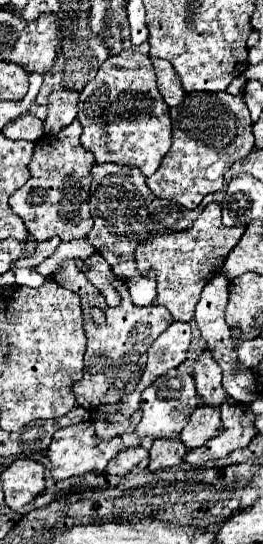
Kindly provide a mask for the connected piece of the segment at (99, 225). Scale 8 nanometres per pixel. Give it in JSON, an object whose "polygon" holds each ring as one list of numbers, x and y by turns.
{"polygon":[[97,164,91,170,91,216,95,220,93,230,87,236,87,242,111,264,127,262,135,258,135,250,139,244,147,242,153,236,165,236,171,232,187,230,203,208,211,202,221,202,225,196,225,188,209,194,199,208,185,210,179,206,171,206,169,202,159,200,147,186,147,178,137,170,137,166,117,166,117,164]]}

